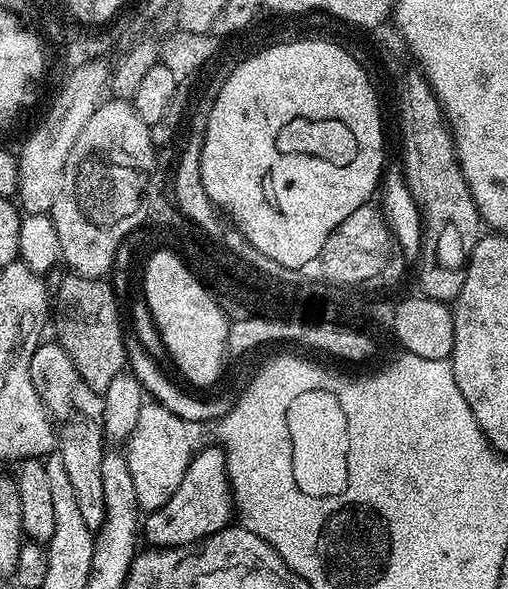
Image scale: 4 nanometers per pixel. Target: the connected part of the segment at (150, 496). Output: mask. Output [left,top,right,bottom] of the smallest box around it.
[125,402,193,513]

